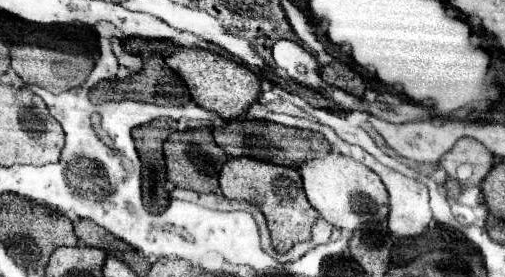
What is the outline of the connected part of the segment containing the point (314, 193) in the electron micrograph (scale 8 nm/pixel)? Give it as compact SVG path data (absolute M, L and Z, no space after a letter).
M331 151L321 159L303 163L299 173L303 177L303 187L309 203L327 223L337 229L357 231L361 225L383 221L389 215L389 195L383 181L369 167L351 157Z

